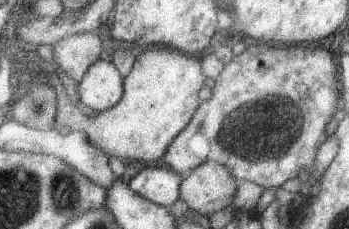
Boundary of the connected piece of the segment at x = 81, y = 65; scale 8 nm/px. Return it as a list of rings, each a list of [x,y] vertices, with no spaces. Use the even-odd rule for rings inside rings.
[[[96,32],[74,33],[52,45],[55,64],[74,83],[79,83],[86,69],[100,60],[100,52],[102,44]]]

